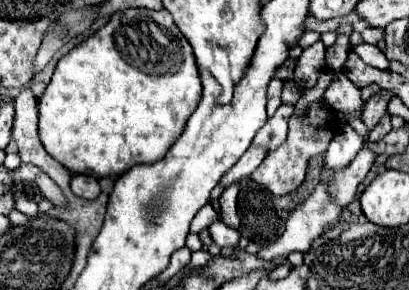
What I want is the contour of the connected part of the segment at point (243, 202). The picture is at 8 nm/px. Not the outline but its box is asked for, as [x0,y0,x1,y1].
[238,156,322,246]

